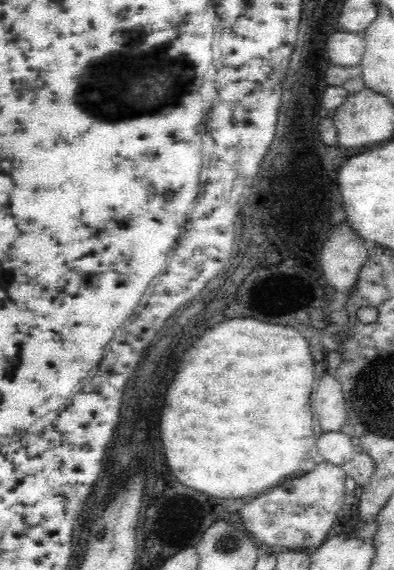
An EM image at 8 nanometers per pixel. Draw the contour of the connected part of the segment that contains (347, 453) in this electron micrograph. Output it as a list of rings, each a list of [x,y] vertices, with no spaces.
[[[341,431],[322,434],[315,448],[318,450],[313,453],[319,453],[326,463],[336,466],[342,466],[345,462],[352,460],[358,450],[352,445],[351,438],[342,434]]]

